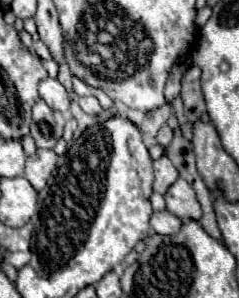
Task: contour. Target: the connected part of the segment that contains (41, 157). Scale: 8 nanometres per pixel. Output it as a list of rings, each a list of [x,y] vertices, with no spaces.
[[[37,149],[35,155],[27,157],[25,179],[33,185],[35,191],[41,191],[47,185],[47,179],[57,167],[57,155],[53,149]]]

